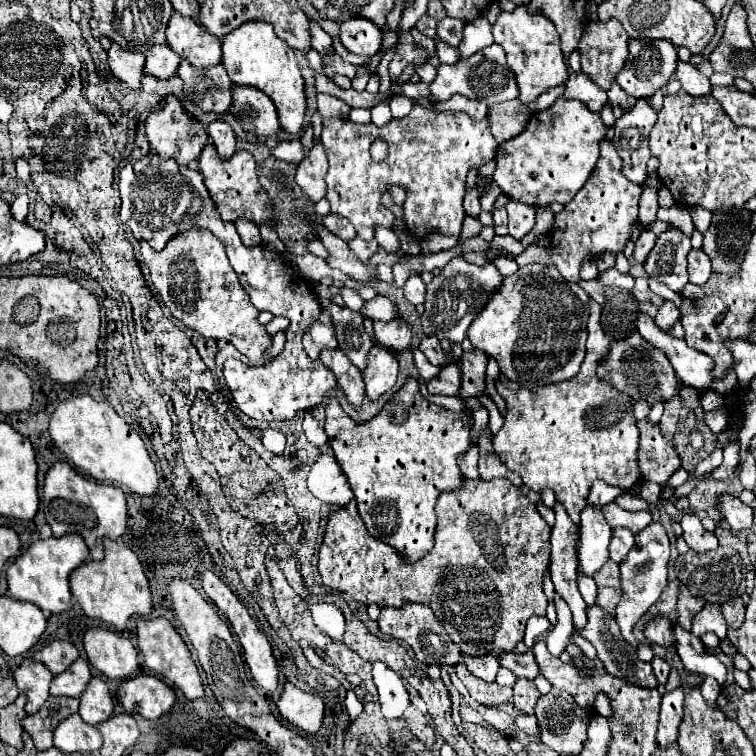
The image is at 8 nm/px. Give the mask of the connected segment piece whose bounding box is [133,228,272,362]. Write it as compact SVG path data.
M200 228L178 232L160 252L150 248L144 240L133 248L142 252L142 258L150 268L152 284L174 318L200 332L204 338L234 344L248 360L258 362L264 358L266 350L272 346L272 336L258 324L260 310L248 300L248 294L228 262L222 242L212 232Z

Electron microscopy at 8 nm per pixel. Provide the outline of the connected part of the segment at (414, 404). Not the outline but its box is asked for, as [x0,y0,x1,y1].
[326,378,472,562]

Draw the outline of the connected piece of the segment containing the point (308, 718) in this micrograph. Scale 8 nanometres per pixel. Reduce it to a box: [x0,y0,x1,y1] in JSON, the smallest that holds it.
[276,682,324,734]

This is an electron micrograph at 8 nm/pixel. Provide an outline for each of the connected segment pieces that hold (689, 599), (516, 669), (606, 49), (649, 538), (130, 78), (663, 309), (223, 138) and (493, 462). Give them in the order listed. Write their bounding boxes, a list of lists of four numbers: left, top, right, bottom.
[[676,586,704,630],[498,650,538,678],[578,20,628,90],[616,522,668,648],[108,42,146,88],[656,300,678,332],[208,120,236,160],[478,434,522,486]]

